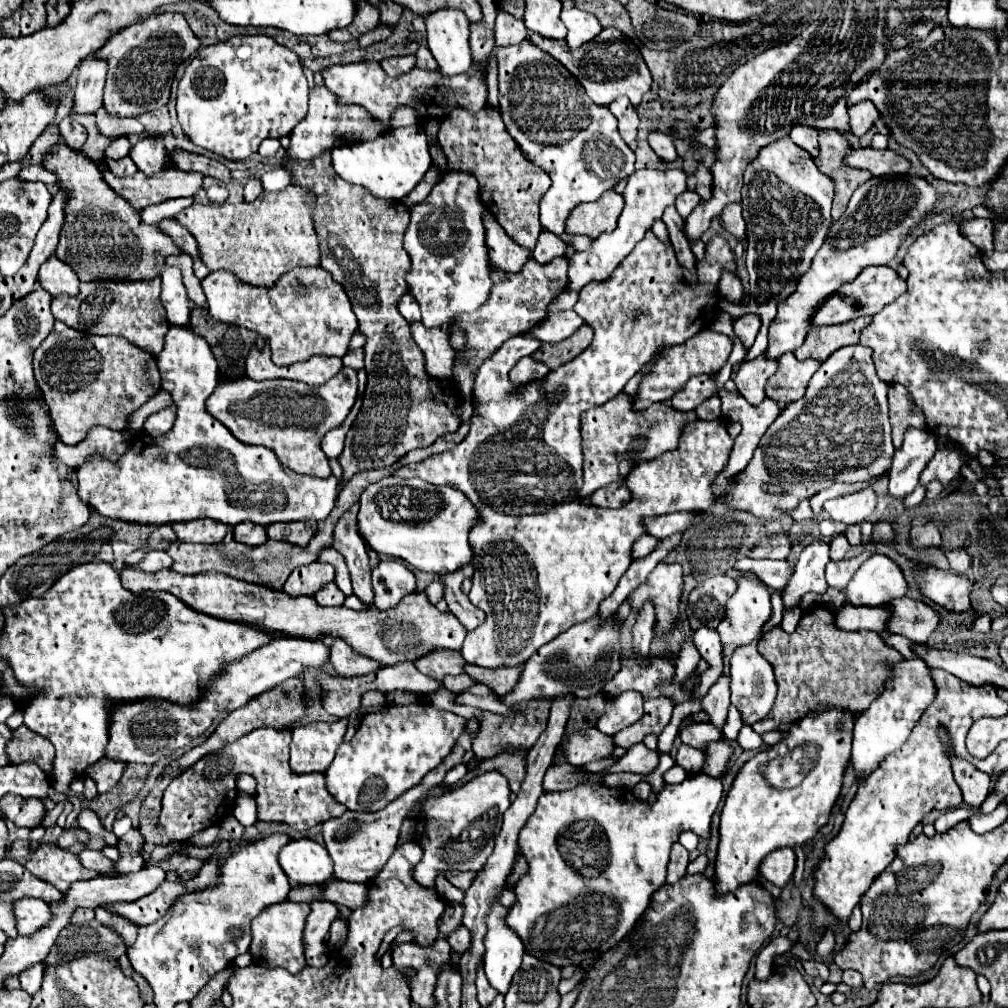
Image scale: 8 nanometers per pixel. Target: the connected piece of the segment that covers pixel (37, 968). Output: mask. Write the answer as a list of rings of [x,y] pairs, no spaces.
[[[39,962],[31,968],[27,968],[25,972],[21,972],[19,980],[21,980],[21,988],[27,992],[27,994],[35,994],[37,988],[41,988],[41,980],[43,980],[43,972],[45,972],[45,966]]]

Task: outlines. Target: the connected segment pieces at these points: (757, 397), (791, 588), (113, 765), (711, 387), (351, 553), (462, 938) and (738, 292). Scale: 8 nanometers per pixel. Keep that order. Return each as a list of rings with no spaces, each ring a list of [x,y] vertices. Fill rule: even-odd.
[[[765,354],[743,362],[735,376],[739,394],[743,394],[749,404],[761,404],[761,400],[765,398],[765,384],[775,370],[777,360],[765,360]]]
[[[813,540],[809,546],[803,548],[797,564],[795,574],[789,586],[783,590],[783,606],[799,604],[801,596],[807,592],[825,594],[829,584],[825,580],[825,564],[829,562],[829,544],[821,540]]]
[[[101,758],[101,760],[97,760],[97,764],[87,768],[87,776],[91,776],[97,782],[99,792],[107,792],[109,784],[115,784],[121,778],[123,770],[125,770],[123,762]]]
[[[699,375],[693,376],[685,388],[681,388],[673,398],[671,398],[671,406],[679,412],[687,412],[687,410],[695,410],[701,402],[705,402],[707,398],[711,398],[713,394],[717,394],[717,384],[713,376]]]
[[[353,504],[353,508],[339,518],[333,532],[333,548],[345,558],[355,596],[359,596],[365,604],[371,606],[373,602],[371,570],[369,570],[369,558],[365,552],[365,542],[357,532],[357,510],[359,510],[359,504]]]
[[[457,926],[451,934],[447,934],[445,936],[445,940],[449,942],[449,946],[451,946],[451,950],[453,950],[453,954],[457,954],[457,956],[461,956],[463,952],[467,952],[469,950],[469,946],[471,946],[471,932],[467,930],[467,926]]]
[[[725,272],[725,276],[721,276],[719,294],[733,304],[743,304],[743,284],[741,284],[741,280],[737,276],[729,276],[729,272]]]

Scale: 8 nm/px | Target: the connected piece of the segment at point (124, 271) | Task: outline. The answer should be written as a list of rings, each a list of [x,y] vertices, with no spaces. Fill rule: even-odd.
[[[57,144],[53,148],[53,154],[45,158],[43,166],[53,170],[57,174],[57,182],[65,190],[69,190],[69,204],[65,208],[65,224],[61,228],[61,238],[59,238],[55,256],[61,262],[69,264],[81,282],[89,282],[89,280],[151,280],[161,274],[165,256],[181,252],[167,234],[163,234],[157,226],[145,224],[139,218],[139,214],[133,210],[133,206],[129,202],[121,200],[121,196],[117,196],[117,192],[113,192],[113,188],[109,188],[109,184],[105,184],[97,164],[93,164],[81,152],[73,152],[65,144]]]

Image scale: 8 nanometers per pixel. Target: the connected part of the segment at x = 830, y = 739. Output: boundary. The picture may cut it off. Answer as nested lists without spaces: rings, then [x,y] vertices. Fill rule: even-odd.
[[[819,708],[817,712],[807,714],[795,726],[791,726],[785,740],[771,746],[769,750],[757,752],[751,760],[743,764],[743,768],[733,780],[721,814],[713,878],[715,892],[727,894],[739,888],[741,884],[759,882],[759,866],[767,858],[767,854],[781,848],[803,846],[827,822],[829,812],[841,790],[843,772],[851,758],[853,718],[853,714],[849,714],[847,710],[843,712],[841,708]],[[807,740],[813,740],[819,746],[817,762],[797,788],[775,790],[767,782],[763,782],[759,774],[759,764],[771,760],[777,754],[783,756]]]

